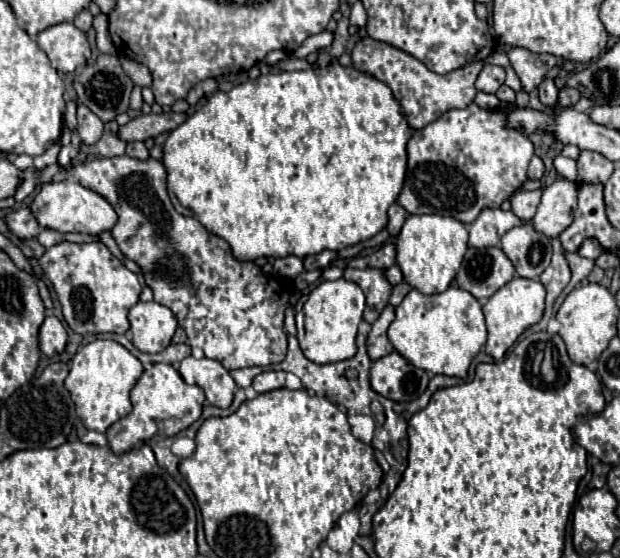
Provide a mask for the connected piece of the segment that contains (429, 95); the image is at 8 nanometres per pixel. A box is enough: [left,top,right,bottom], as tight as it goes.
[351,38,483,130]

